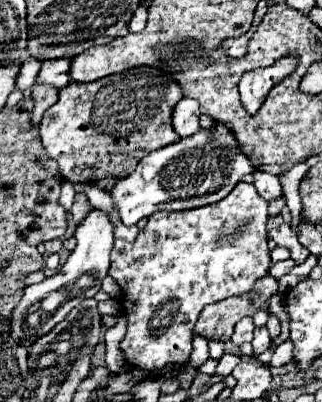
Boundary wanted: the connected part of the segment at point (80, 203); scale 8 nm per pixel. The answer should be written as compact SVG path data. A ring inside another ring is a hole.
M81 190L81 192L77 192L75 194L75 202L73 202L73 206L71 206L71 216L73 216L73 220L79 224L87 214L89 214L89 210L91 210L91 204L89 204L89 200L87 200L87 194Z

